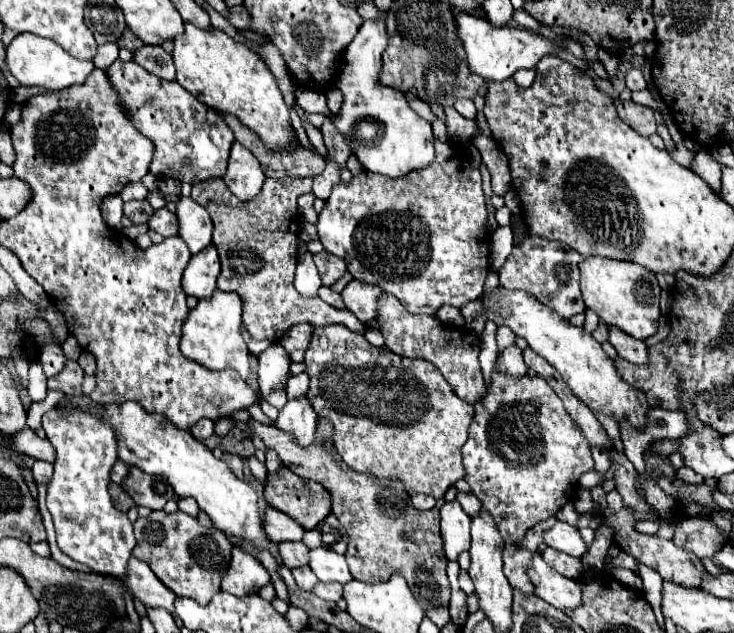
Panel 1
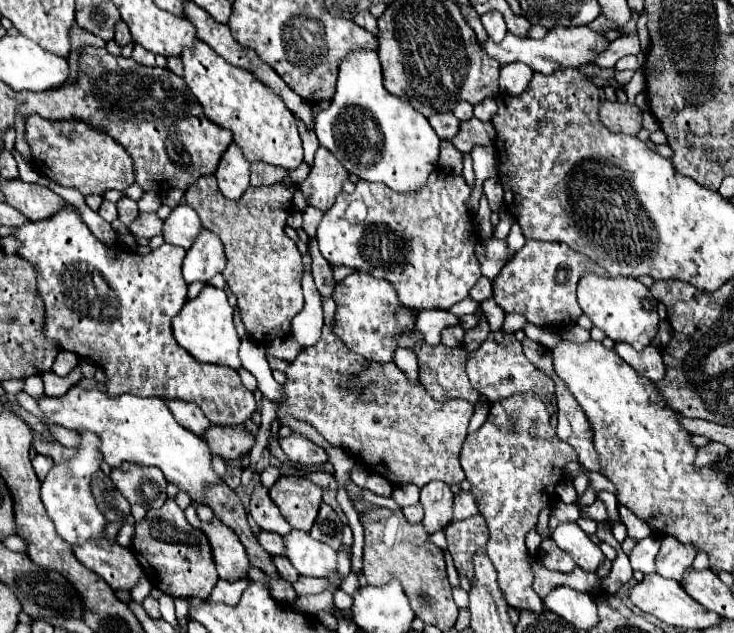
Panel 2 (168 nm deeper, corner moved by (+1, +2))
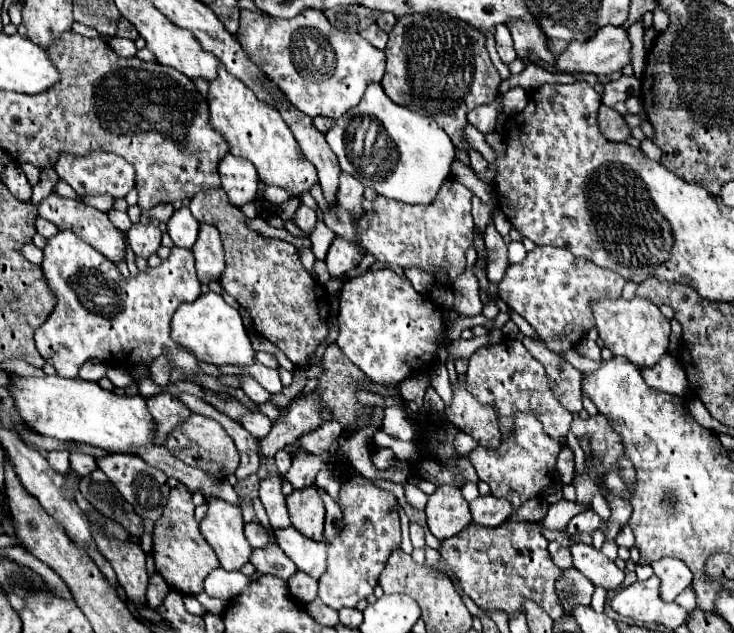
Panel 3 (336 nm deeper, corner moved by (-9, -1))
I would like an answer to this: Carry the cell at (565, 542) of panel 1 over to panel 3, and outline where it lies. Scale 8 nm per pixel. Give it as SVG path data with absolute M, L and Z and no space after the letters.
M576 543L570 547L574 567L584 573L596 587L604 587L606 591L614 591L624 581L624 571L620 571L614 561L606 559L592 545Z

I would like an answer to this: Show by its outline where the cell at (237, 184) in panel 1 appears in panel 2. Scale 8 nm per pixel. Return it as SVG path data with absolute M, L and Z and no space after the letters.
M230 144L224 152L216 170L216 178L220 192L228 200L240 200L250 186L250 162L242 156L242 150L236 144Z

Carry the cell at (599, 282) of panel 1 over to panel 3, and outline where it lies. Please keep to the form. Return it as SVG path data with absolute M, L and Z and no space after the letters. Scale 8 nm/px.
M616 299L616 301L600 301L592 305L596 317L596 329L604 345L612 351L614 357L624 357L634 363L638 369L654 367L656 361L668 351L668 337L670 337L670 323L660 313L660 309L648 299Z

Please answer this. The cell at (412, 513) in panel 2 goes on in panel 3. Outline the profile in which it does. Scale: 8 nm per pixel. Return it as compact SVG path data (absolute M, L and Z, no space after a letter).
M410 523L410 539L412 547L424 547L424 529L418 523Z

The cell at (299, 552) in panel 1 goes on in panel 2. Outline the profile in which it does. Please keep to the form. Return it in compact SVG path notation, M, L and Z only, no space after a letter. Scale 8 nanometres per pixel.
M260 532L258 534L258 542L262 544L262 548L266 550L266 552L270 552L272 556L284 556L286 554L286 544L284 544L284 540L282 540L282 536L278 536L278 534L274 534L274 532Z

